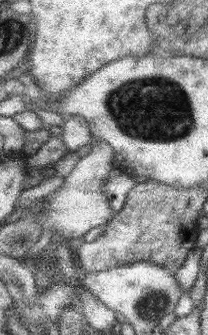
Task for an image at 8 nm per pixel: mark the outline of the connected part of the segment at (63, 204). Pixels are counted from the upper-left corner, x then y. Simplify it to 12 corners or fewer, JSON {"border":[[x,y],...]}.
{"border":[[92,139],[87,156],[38,213],[64,242],[113,217],[102,184],[112,146]]}

